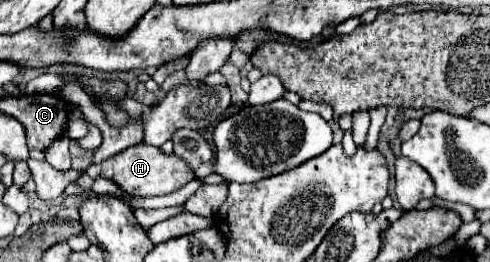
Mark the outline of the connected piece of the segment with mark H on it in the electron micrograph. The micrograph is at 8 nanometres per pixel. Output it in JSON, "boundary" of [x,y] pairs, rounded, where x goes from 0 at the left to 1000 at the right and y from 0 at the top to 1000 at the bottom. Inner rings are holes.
{"boundary":[[[271,553],[231,599],[222,599],[218,615],[202,622],[202,630],[186,630],[178,645],[178,660],[198,683],[198,676],[222,676],[231,691],[239,691],[243,714],[251,714],[251,729],[259,729],[263,744],[288,744],[288,752],[312,752],[312,744],[341,744],[349,729],[361,729],[365,714],[373,714],[378,698],[398,683],[398,653],[382,630],[382,615],[365,607],[361,592],[337,592],[329,569],[308,561],[308,553]]]}

